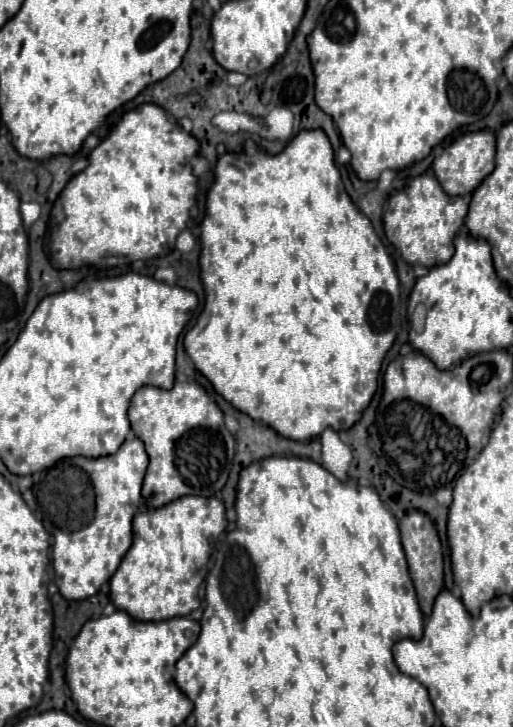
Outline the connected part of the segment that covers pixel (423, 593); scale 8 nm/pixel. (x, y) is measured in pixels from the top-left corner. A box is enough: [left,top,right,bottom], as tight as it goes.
[400,510,444,618]

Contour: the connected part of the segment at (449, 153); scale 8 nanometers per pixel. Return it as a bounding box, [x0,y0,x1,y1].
[434,130,496,196]

